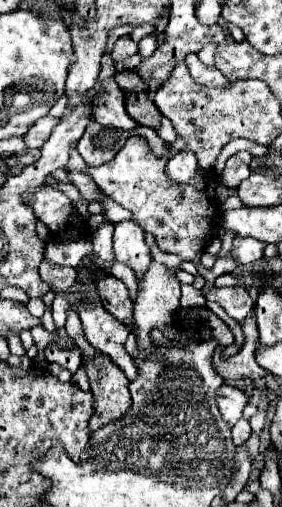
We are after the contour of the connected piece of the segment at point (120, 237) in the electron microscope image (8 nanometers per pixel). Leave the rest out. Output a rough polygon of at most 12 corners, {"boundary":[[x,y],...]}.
{"boundary":[[131,221],[115,225],[115,261],[141,279],[151,263],[143,229]]}

